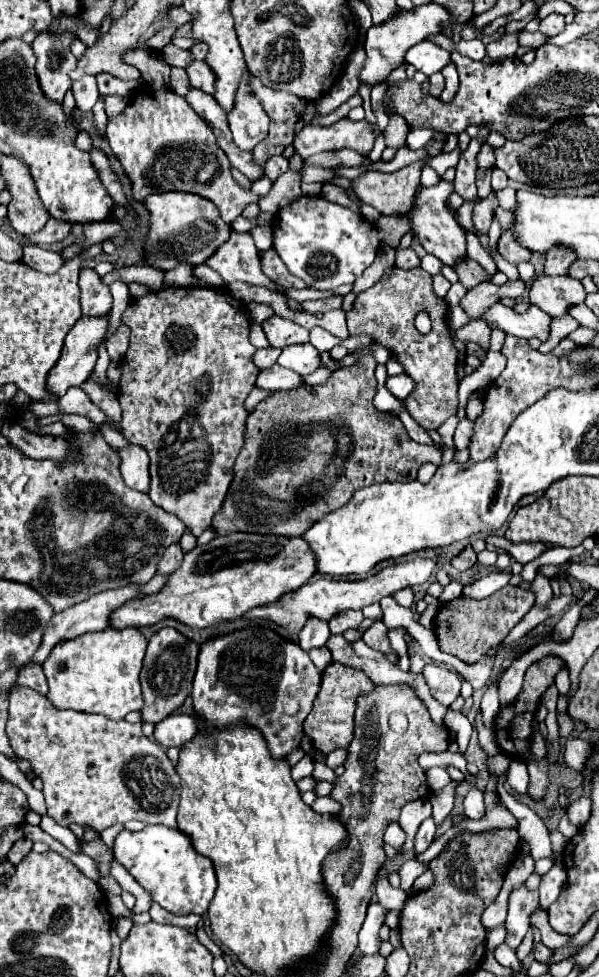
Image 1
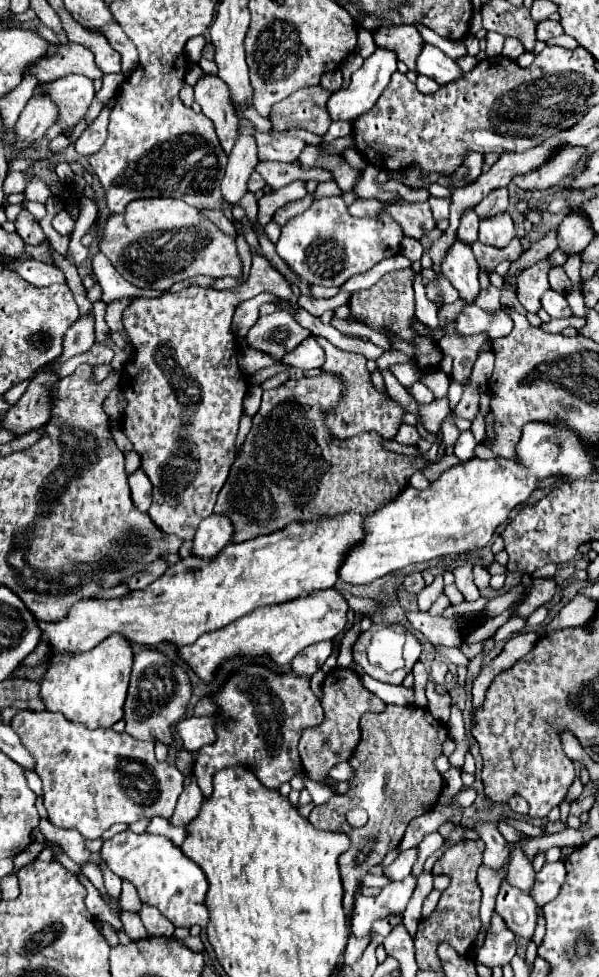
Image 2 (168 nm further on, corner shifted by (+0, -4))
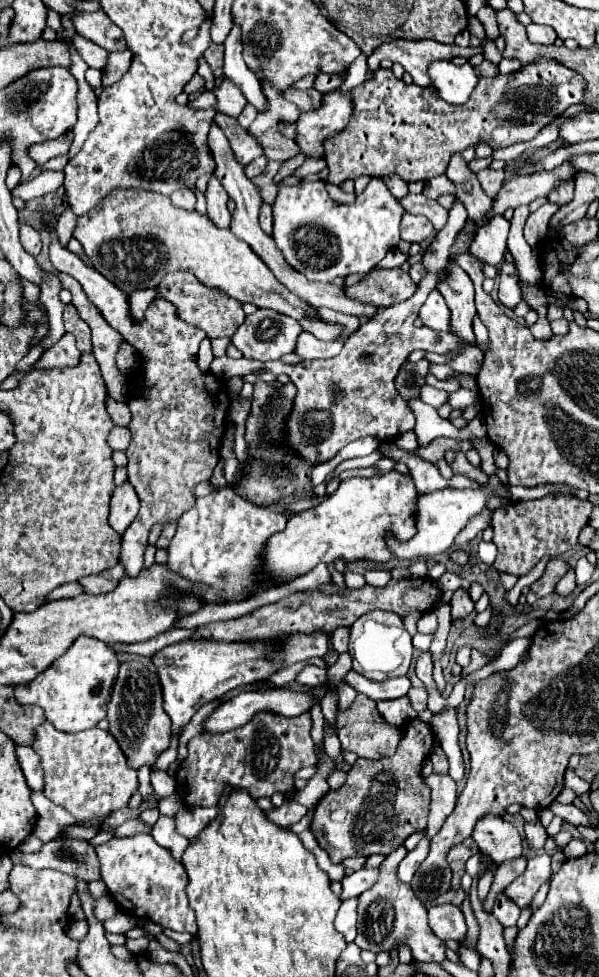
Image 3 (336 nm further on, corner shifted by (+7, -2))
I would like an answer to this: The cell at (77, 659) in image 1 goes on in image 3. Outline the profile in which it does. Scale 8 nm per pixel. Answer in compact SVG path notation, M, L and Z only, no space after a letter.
M78 637L74 645L58 657L46 671L42 671L34 681L16 687L16 699L22 705L38 705L44 709L46 719L66 733L86 731L96 727L100 719L106 717L106 707L110 701L110 689L116 681L120 661L110 645L94 637Z

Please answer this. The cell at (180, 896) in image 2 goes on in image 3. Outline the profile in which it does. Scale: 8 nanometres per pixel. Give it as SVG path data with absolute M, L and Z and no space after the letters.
M138 833L132 837L114 837L108 843L98 845L96 855L100 861L102 879L106 881L120 911L138 919L160 923L174 931L196 933L196 917L188 907L186 897L188 873L184 865L172 857L170 849L158 845L152 835Z

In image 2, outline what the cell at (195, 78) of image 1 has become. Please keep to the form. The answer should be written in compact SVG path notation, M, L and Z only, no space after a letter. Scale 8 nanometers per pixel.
M205 75L195 85L195 103L199 103L201 113L215 123L221 147L229 155L239 131L239 119L233 111L233 103L229 103L229 87L225 87L225 81L219 77Z

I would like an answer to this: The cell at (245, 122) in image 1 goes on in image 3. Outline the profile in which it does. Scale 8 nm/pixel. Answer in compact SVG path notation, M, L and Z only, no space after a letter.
M210 177L206 189L206 203L208 203L208 217L222 229L230 227L230 211L228 211L228 193L222 187L218 177Z

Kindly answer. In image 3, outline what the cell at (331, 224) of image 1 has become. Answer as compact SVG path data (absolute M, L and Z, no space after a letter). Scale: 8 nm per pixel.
M374 177L352 205L338 205L330 199L326 191L326 183L322 181L310 181L302 185L280 185L278 197L273 204L273 232L272 237L286 257L286 261L306 275L310 281L322 281L330 283L336 277L346 277L350 273L368 273L374 269L374 265L384 259L384 255L394 249L400 241L400 219L404 209L400 207L398 199L392 197L388 187L382 179Z

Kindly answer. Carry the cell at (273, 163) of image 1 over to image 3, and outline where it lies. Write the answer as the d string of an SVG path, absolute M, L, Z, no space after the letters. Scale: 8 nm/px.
M258 157L258 159L254 159L250 165L246 165L246 175L252 179L252 177L260 175L260 173L266 169L266 165L268 165L268 159L266 159L266 157Z

